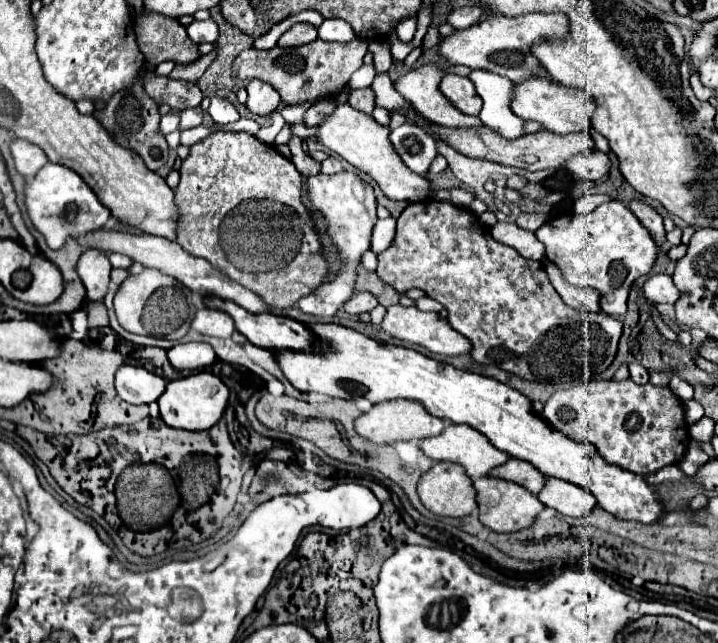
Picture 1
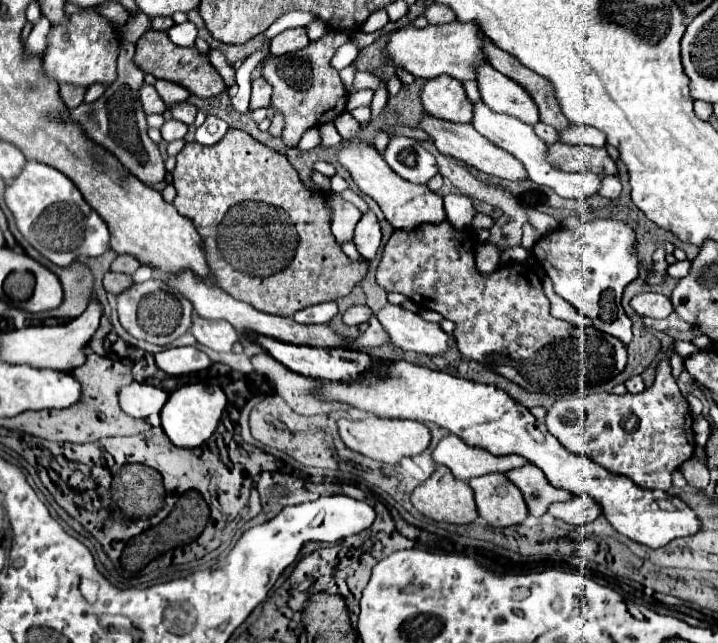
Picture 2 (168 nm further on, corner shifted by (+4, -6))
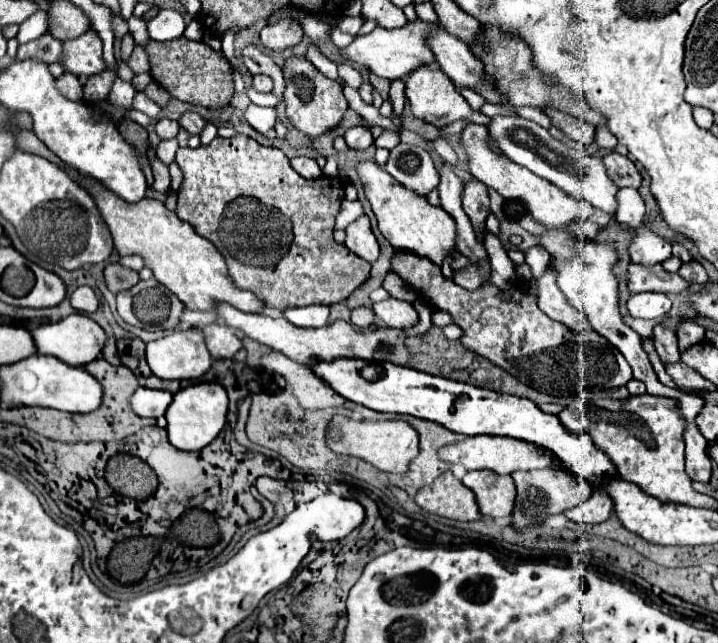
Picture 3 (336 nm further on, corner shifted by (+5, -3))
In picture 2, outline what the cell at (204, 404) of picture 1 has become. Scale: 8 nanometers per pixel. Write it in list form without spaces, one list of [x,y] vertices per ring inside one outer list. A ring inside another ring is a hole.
[[[202,383],[184,385],[184,387],[176,389],[174,393],[170,393],[170,397],[160,413],[162,429],[176,447],[184,447],[184,449],[200,447],[216,431],[224,407],[226,407],[226,395],[218,385],[202,385]]]

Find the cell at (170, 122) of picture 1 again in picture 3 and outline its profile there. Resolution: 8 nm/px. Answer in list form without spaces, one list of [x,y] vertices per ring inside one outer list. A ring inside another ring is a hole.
[[[137,92],[137,94],[135,94],[133,108],[139,110],[139,112],[143,112],[143,114],[147,114],[149,118],[157,118],[159,112],[161,112],[161,108],[159,108],[155,102],[151,102],[143,92]]]

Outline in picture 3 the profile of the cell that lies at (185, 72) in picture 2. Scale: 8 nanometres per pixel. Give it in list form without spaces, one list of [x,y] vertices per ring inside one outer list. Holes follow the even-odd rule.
[[[177,38],[171,42],[149,40],[145,44],[145,52],[149,56],[153,80],[161,84],[173,98],[205,108],[223,108],[229,104],[233,96],[231,66],[207,44],[193,42],[187,38]]]

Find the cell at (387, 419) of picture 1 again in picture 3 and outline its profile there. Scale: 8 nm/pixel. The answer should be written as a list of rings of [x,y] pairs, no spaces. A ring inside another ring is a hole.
[[[337,414],[327,428],[327,446],[337,454],[367,460],[383,472],[403,474],[409,462],[419,454],[419,436],[417,430],[405,420],[353,420]]]

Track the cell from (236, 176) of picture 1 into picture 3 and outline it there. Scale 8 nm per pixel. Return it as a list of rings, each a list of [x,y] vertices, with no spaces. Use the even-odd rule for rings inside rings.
[[[235,134],[231,138],[217,136],[209,146],[179,148],[175,162],[183,172],[175,214],[215,244],[227,262],[233,284],[241,290],[253,292],[267,308],[285,312],[293,306],[331,306],[345,300],[369,278],[371,264],[349,252],[345,244],[333,240],[335,216],[345,196],[345,184],[341,178],[319,176],[307,180],[291,168],[283,150],[261,146],[245,134]]]

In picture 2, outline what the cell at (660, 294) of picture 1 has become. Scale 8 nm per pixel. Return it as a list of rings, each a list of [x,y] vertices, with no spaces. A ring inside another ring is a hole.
[[[640,293],[640,295],[632,297],[630,305],[638,315],[652,317],[652,319],[664,319],[672,313],[670,299],[660,293]]]

